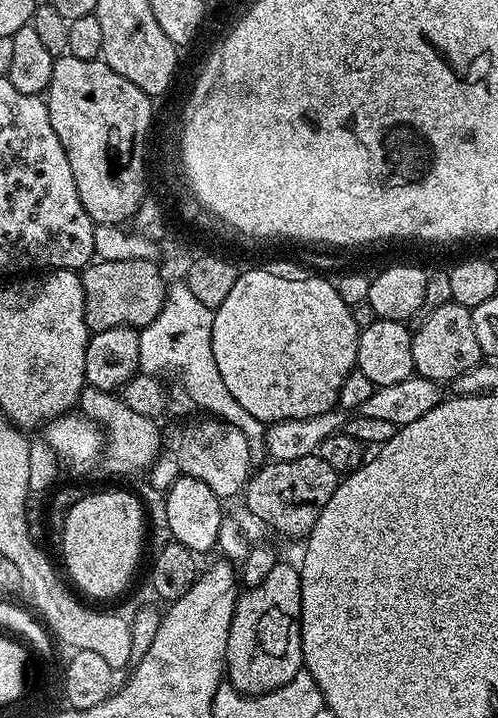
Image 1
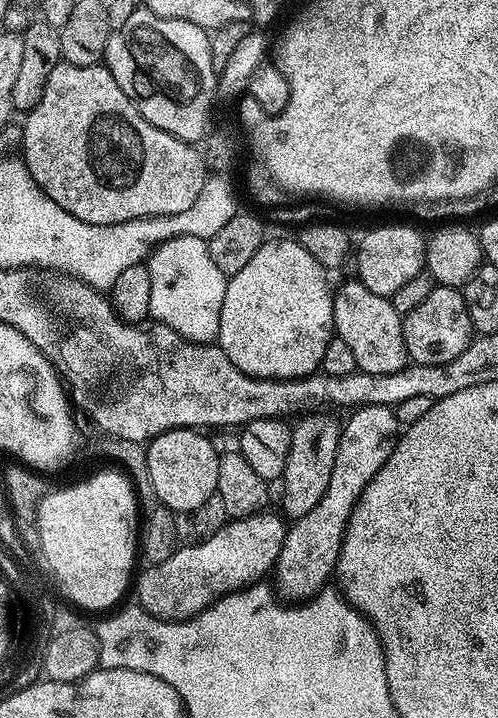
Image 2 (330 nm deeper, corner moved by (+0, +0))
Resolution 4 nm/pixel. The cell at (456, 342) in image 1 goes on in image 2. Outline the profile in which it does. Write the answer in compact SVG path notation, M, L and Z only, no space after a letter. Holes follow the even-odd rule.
M434 286L430 294L410 314L402 317L402 338L406 342L408 358L412 364L445 364L454 362L474 339L470 314L466 310L464 294L460 288Z

